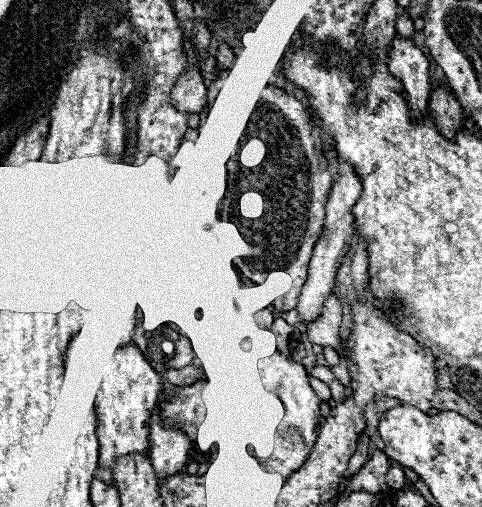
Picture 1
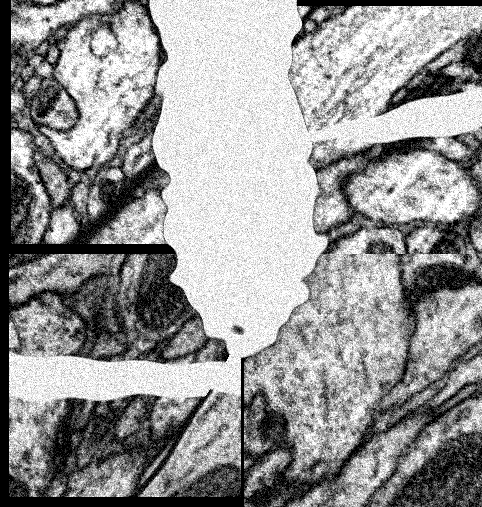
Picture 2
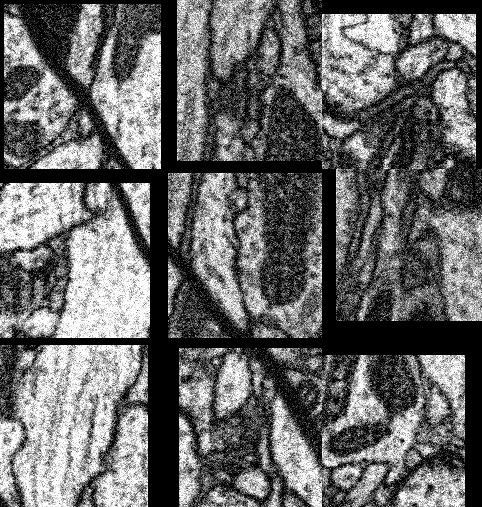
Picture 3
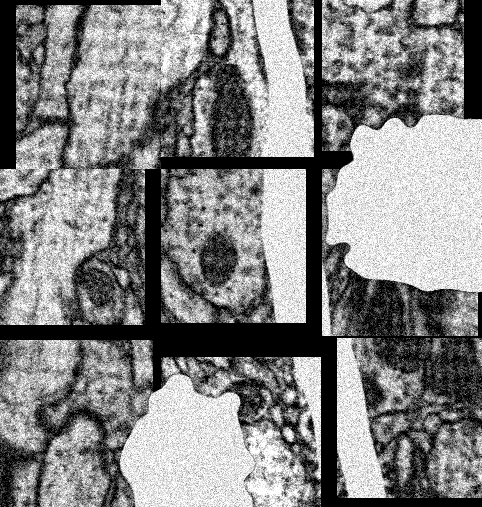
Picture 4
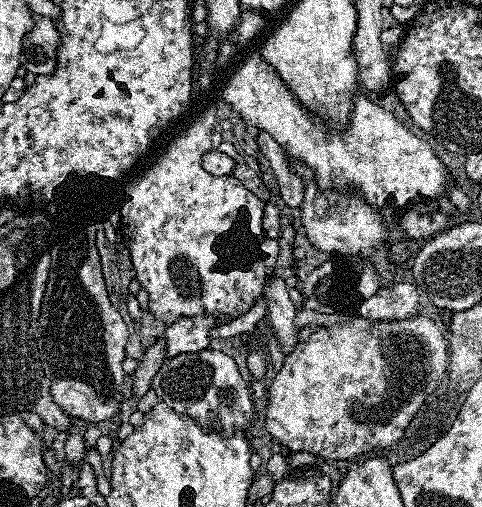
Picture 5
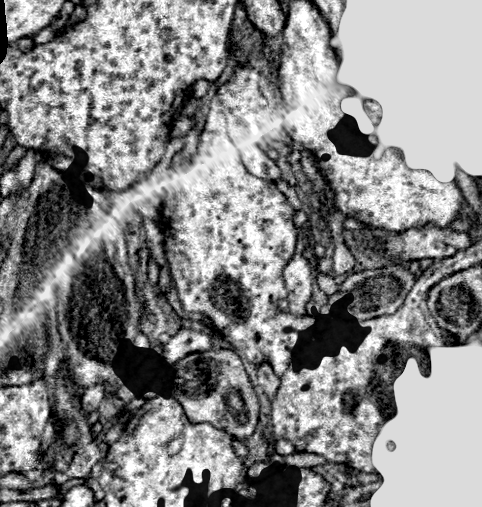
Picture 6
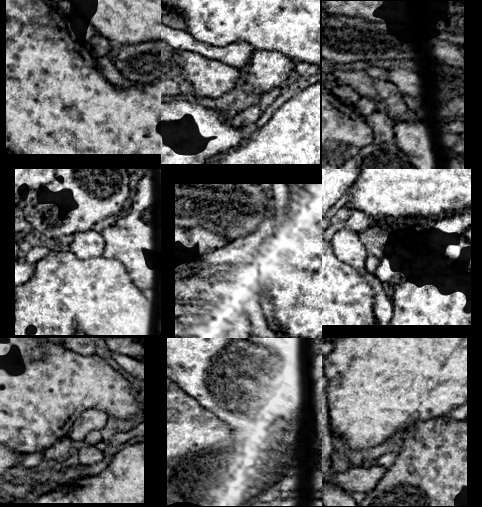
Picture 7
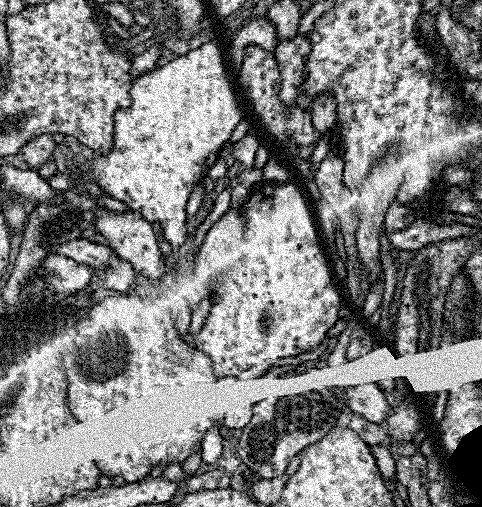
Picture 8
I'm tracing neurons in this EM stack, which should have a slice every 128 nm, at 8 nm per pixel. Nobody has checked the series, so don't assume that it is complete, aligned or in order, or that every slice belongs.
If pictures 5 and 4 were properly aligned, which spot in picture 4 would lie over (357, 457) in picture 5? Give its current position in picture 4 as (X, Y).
(79, 454)

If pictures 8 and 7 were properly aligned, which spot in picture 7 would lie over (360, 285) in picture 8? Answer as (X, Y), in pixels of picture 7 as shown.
(199, 302)

